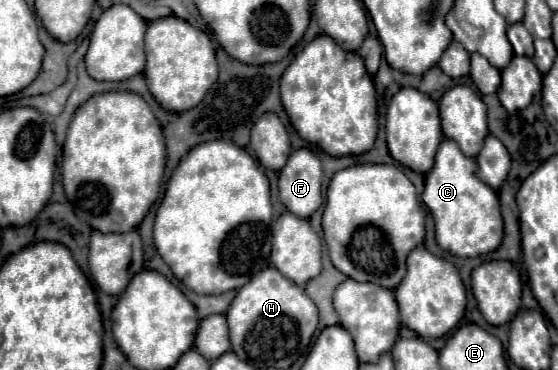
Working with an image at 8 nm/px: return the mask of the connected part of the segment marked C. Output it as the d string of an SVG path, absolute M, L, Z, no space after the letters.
M444 138L440 142L436 162L424 180L422 202L434 218L436 242L440 248L464 258L474 258L500 246L504 228L498 196L476 176L476 160L464 156L454 140Z

